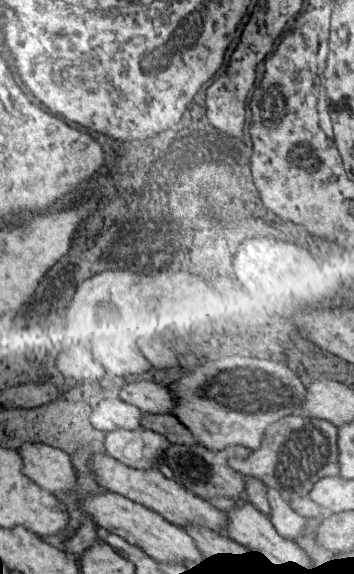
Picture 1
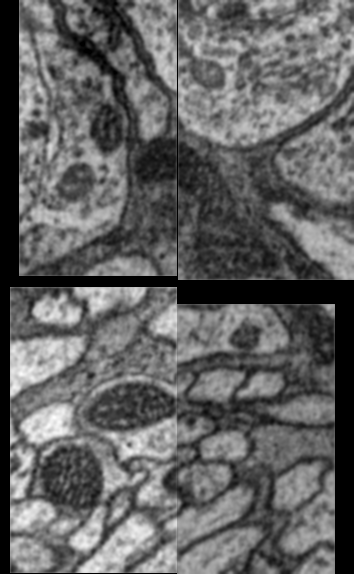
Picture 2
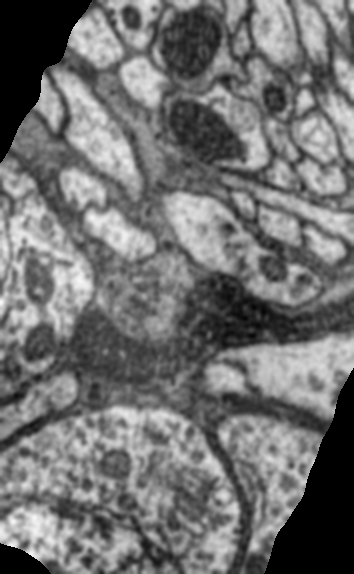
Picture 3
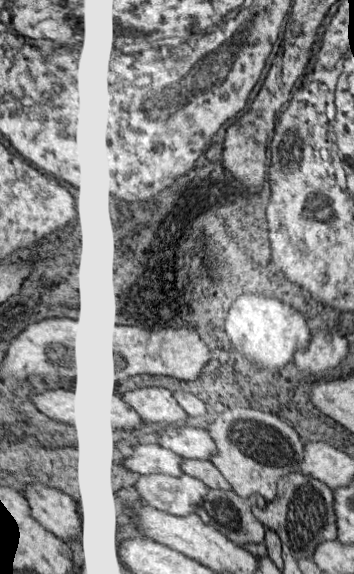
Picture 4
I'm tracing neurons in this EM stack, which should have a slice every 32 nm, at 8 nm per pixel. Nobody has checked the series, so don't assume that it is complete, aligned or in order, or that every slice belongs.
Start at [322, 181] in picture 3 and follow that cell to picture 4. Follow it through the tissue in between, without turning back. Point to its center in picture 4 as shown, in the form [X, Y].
[149, 459]

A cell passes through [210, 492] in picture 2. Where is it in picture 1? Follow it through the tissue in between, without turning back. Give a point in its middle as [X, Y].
[138, 448]

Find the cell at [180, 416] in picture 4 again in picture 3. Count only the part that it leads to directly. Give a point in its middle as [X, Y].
[275, 224]

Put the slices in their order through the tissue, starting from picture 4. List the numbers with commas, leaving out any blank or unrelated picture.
4, 1, 2, 3

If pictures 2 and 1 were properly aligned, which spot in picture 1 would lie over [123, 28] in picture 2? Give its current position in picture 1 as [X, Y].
[254, 17]

